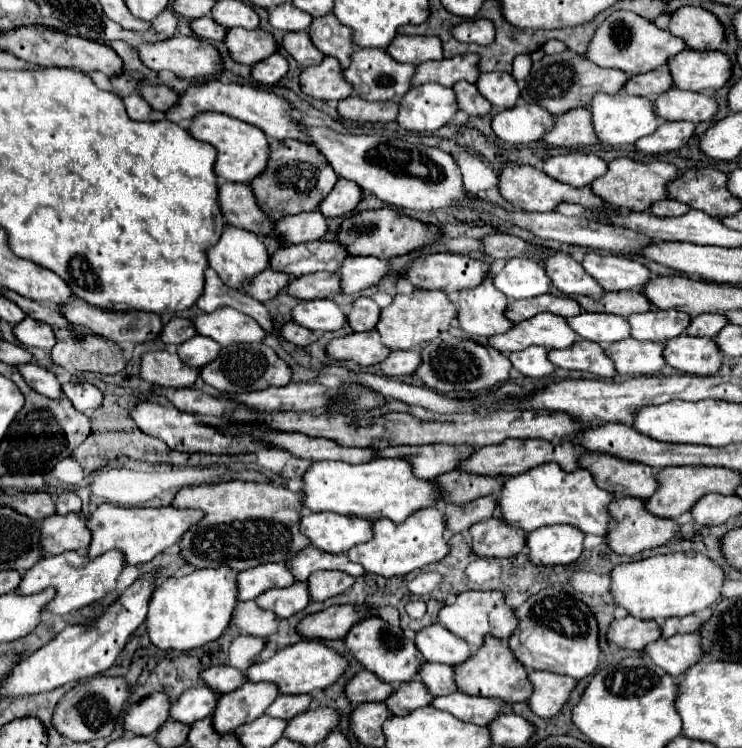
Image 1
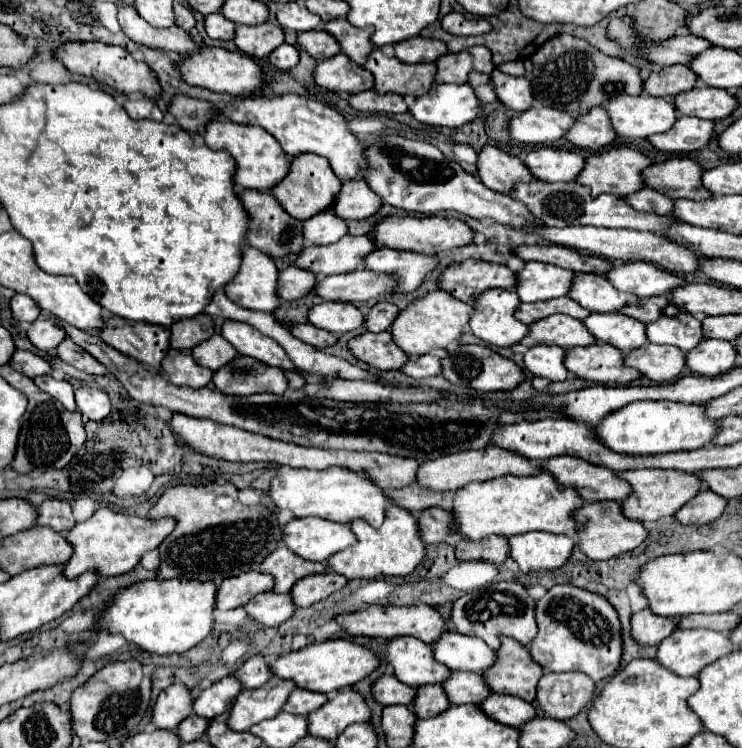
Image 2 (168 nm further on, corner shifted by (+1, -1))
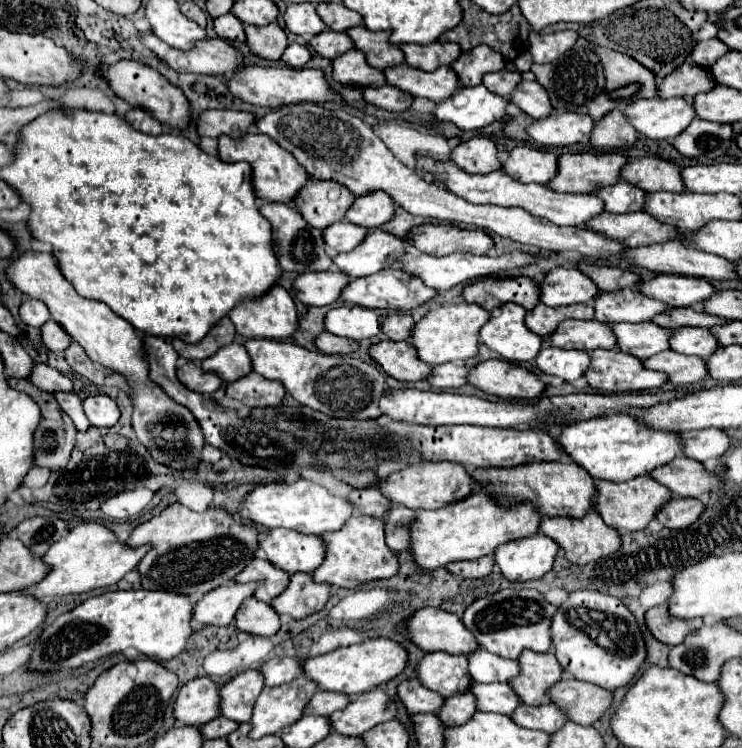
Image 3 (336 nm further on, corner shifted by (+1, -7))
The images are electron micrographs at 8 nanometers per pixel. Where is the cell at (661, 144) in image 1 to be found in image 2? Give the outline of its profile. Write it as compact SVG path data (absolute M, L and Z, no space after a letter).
M679 117L669 133L659 133L647 141L663 153L693 153L703 149L713 135L713 121L697 117Z

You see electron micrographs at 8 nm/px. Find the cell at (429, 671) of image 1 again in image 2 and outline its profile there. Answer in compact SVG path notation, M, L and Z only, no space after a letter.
M451 671L451 675L443 683L443 689L453 705L479 703L491 693L483 677L469 671Z

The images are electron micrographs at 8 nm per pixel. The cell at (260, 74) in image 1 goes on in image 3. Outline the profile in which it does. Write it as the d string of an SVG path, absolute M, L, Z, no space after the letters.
M291 43L291 45L285 49L283 57L281 57L281 61L285 61L285 65L297 67L297 69L305 67L309 59L311 59L311 51L309 51L307 47L299 45L299 43Z

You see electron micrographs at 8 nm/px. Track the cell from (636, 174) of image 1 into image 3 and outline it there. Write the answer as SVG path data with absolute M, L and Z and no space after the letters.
M563 153L557 159L557 175L547 183L553 191L571 191L571 193L593 193L597 187L613 185L619 181L621 167L627 163L627 157L619 153Z

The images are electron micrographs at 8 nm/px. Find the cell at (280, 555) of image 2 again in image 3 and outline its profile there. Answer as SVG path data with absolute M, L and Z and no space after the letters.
M253 559L253 563L249 563L249 567L245 567L235 579L235 583L249 581L259 581L259 587L253 597L263 603L269 603L285 589L285 585L289 583L289 573L267 563L267 559Z

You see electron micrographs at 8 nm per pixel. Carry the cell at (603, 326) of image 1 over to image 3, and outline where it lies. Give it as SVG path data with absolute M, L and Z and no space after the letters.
M651 321L649 323L613 323L611 329L619 341L617 347L641 361L671 349L669 339L673 331L663 329Z

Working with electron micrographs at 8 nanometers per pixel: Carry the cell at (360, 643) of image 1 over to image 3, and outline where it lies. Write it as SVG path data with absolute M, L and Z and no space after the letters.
M427 653L417 667L417 677L421 683L445 697L467 693L473 685L473 679L467 669L467 655L451 653Z

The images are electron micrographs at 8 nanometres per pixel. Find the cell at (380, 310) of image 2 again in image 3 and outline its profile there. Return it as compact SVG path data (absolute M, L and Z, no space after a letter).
M393 313L381 323L381 331L391 341L405 341L411 337L411 331L415 327L415 321L411 313Z

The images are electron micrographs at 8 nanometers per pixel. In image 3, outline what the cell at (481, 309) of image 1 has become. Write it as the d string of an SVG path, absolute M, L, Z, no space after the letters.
M505 303L493 311L491 319L481 327L481 341L507 361L533 361L541 351L543 339L523 325L525 313L527 309L517 307L515 303Z

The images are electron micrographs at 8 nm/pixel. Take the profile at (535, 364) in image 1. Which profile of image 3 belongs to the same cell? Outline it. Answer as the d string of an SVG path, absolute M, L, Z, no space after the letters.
M543 345L535 363L537 363L537 369L547 375L573 381L587 371L591 359L589 359L589 353L579 349L561 349L553 345Z

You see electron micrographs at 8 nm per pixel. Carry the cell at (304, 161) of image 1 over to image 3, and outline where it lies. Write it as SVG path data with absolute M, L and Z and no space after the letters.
M313 181L297 195L297 211L317 229L325 229L345 219L347 209L353 205L355 195L345 185L335 181Z

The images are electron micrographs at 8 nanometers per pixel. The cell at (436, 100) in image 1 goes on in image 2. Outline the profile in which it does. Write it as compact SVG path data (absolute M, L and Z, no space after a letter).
M435 83L429 93L409 107L413 119L431 127L461 127L481 113L481 103L473 89L465 85Z

